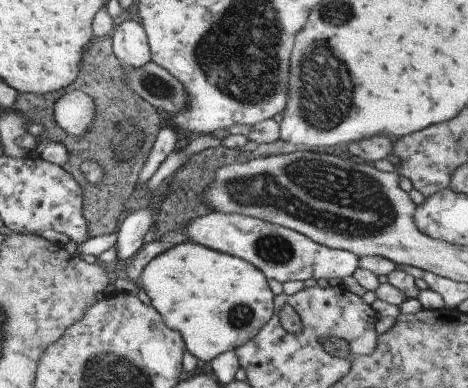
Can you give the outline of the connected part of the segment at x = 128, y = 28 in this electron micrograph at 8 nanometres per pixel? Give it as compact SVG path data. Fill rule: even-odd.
M123 21L114 30L112 39L119 62L129 68L140 68L153 61L147 31L139 22Z

